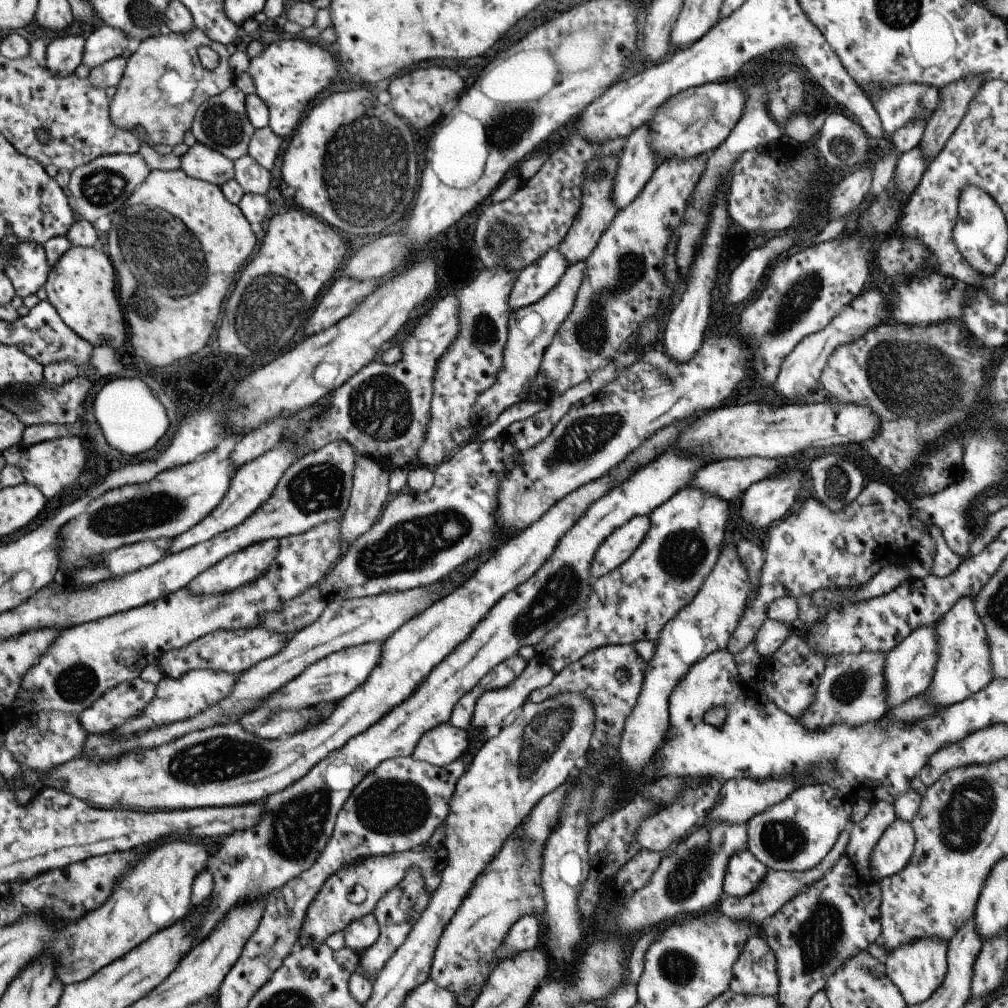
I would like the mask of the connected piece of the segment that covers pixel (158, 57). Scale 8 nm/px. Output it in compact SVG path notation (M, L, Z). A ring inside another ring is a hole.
M195 28L181 35L164 29L156 37L142 40L125 61L121 78L115 85L115 93L109 98L111 124L122 131L136 133L141 130L153 145L172 148L182 143L199 104L232 84L235 74L229 66L229 57L225 46L209 40ZM199 46L208 46L217 54L218 64L213 70L201 67L197 59Z

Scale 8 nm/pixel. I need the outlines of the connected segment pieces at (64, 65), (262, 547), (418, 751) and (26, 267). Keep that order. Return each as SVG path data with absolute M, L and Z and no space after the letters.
M63 36L51 40L44 52L45 66L53 78L66 77L80 65L85 41L81 36Z
M275 539L250 544L247 548L242 548L233 554L227 555L219 562L200 572L195 578L192 578L191 582L188 582L188 591L192 595L221 595L234 591L242 584L250 583L261 576L272 563L277 551L278 540Z
M449 722L438 724L421 735L409 757L438 767L452 763L472 748L468 734Z
M19 240L2 253L2 259L4 275L19 298L35 294L45 284L49 268L39 243Z

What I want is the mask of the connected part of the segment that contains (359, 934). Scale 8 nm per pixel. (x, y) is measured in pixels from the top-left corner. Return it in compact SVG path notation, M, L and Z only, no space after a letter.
M373 913L351 921L343 930L344 946L358 953L369 948L378 937L379 927Z

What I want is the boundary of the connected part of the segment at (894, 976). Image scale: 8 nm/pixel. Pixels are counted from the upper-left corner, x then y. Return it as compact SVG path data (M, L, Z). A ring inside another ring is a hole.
M939 937L915 939L887 952L884 960L886 975L899 989L907 1005L922 1003L942 983L946 973L946 940Z

